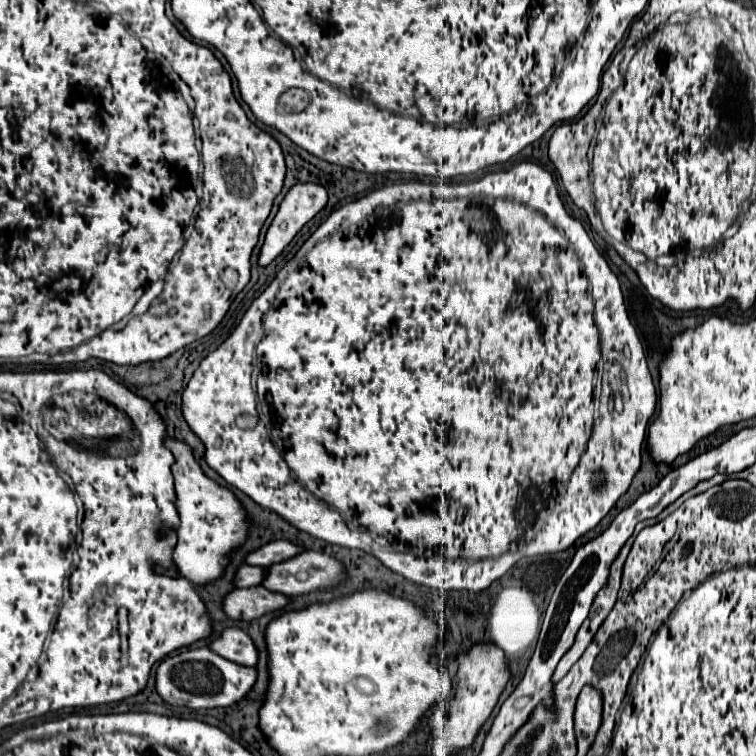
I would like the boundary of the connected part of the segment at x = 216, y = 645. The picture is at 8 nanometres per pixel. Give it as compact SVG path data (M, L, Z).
M238 627L224 629L224 633L216 641L210 643L210 649L238 665L256 667L258 663L258 651L256 651L254 641L250 639L248 633L244 633Z

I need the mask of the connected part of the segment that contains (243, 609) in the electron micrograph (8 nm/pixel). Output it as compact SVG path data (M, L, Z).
M250 587L250 589L234 589L224 599L224 611L232 619L256 619L266 613L284 609L290 603L290 597L284 593L268 591L266 587Z

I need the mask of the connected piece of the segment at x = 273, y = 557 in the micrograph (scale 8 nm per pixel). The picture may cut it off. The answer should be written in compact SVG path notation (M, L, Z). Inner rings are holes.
M270 541L268 545L250 553L246 557L246 563L260 565L260 567L270 567L270 565L282 563L286 559L292 559L294 555L300 555L302 551L304 551L304 547L296 545L296 549L294 549L294 543L290 543L290 541Z

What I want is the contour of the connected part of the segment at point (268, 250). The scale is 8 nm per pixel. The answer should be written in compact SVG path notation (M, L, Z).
M296 183L280 203L274 221L268 227L258 263L272 263L294 235L320 211L328 201L328 191L318 183Z

